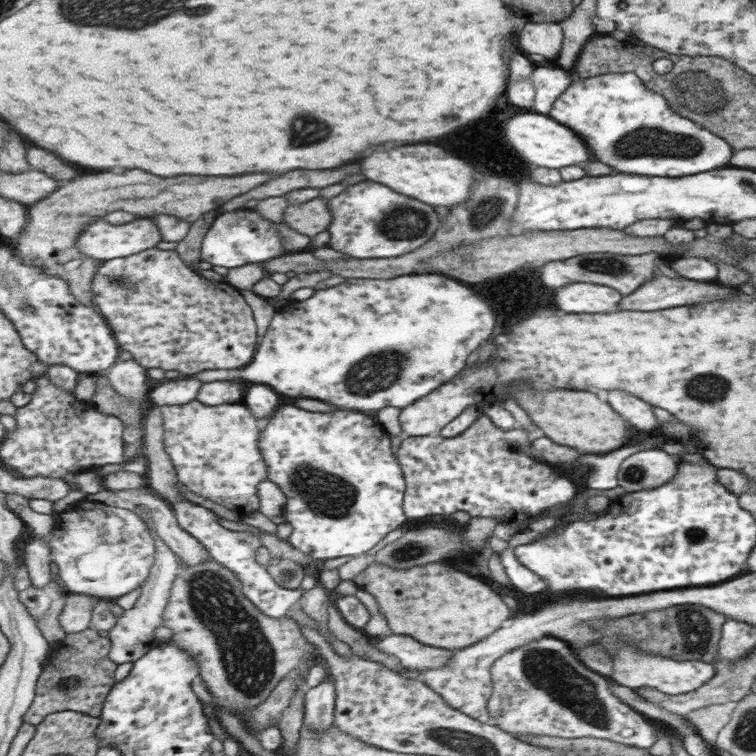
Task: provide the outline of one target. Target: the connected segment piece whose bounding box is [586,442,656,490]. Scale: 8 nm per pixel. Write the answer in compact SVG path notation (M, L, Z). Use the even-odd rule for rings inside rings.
M644 442L644 444L627 446L626 448L620 448L620 450L614 450L610 454L604 454L604 456L594 456L594 454L586 456L590 466L594 466L594 472L588 478L588 488L596 488L596 490L616 488L618 486L617 472L621 462L631 454L646 450L646 448L648 450L656 448L656 442Z

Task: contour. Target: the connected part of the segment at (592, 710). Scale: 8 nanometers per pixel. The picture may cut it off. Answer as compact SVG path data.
M544 637L516 647L514 652L498 659L492 666L494 691L488 708L491 714L489 724L500 728L517 739L522 735L551 736L560 738L594 737L608 739L625 745L649 749L658 741L653 724L642 718L642 713L614 696L607 677L588 669L578 658L577 652L562 639Z

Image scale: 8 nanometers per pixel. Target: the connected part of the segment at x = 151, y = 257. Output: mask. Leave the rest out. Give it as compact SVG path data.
M154 248L150 251L142 252L140 255L105 261L101 270L98 271L97 278L95 278L95 294L96 305L100 312L105 315L109 325L113 327L113 332L115 332L122 350L132 352L135 359L140 361L147 369L163 368L164 370L177 370L184 375L200 374L204 370L244 369L253 362L257 355L257 350L261 346L255 310L243 295L242 290L236 289L229 282L222 281L218 283L206 278L205 273L192 269L182 258L181 254L174 250Z

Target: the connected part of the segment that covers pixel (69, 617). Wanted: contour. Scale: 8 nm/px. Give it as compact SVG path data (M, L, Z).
M68 593L67 605L59 618L66 634L85 632L93 628L96 599L94 596Z

